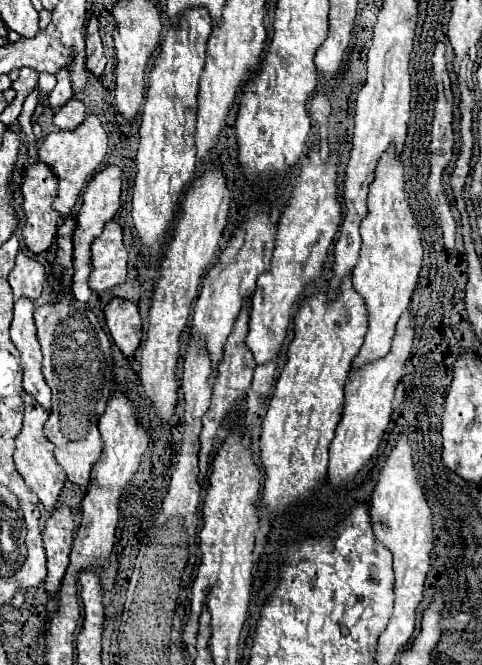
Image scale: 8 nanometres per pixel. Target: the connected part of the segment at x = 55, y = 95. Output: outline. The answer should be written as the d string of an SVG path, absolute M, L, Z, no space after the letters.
M63 67L57 71L57 85L55 89L49 93L49 105L51 109L61 107L65 101L69 101L73 97L73 85L71 85L71 75L69 69Z

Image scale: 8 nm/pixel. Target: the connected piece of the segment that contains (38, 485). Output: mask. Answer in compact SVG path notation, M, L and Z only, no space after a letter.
M23 391L21 399L25 403L25 413L23 413L23 427L15 439L15 467L21 473L25 485L39 497L43 507L47 511L53 511L57 505L55 501L63 489L65 475L61 465L55 461L53 443L49 443L49 439L43 435L43 423L45 423L45 417L49 417L49 413L45 413L45 409L33 399L33 395Z

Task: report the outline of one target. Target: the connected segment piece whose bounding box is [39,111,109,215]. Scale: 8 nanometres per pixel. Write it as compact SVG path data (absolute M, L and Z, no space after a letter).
M91 111L85 113L85 121L73 129L73 131L53 131L49 135L43 137L41 145L39 145L39 159L45 161L51 171L55 173L57 181L59 181L59 189L57 189L57 197L53 201L53 207L61 213L61 215L69 215L81 189L85 187L87 179L93 175L93 171L99 167L99 163L103 161L103 157L107 155L107 133L99 121L99 117Z

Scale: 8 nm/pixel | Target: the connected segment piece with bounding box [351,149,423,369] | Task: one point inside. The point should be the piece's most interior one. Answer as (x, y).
(386, 276)

